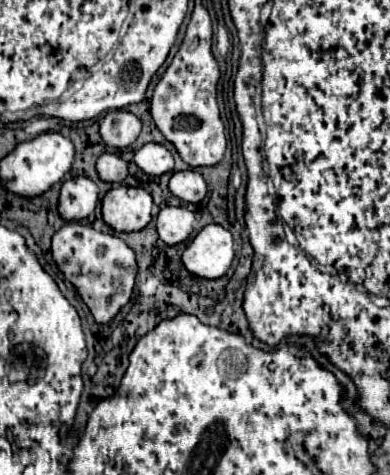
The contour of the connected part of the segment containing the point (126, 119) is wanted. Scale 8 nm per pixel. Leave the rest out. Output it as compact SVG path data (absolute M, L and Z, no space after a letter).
M109 110L99 126L99 134L105 146L115 150L121 150L133 144L139 132L141 132L139 118L125 110Z

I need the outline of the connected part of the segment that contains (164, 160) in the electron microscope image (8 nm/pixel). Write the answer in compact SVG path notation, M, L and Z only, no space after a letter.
M145 144L141 150L135 152L133 160L149 176L161 176L173 170L173 156L161 144Z

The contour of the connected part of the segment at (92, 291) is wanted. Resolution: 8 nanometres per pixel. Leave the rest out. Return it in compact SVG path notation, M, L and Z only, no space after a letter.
M67 222L53 234L51 254L57 268L63 272L65 280L75 286L97 324L107 324L129 304L135 288L137 262L133 250L121 238L97 232L79 222Z

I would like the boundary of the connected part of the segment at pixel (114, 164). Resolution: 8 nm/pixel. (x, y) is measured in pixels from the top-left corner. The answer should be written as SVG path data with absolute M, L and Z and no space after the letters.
M101 154L99 160L97 160L97 174L103 182L109 182L109 184L121 184L127 176L127 164L121 160L119 154Z

